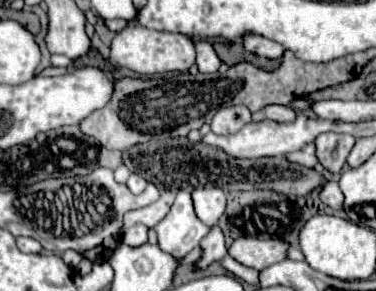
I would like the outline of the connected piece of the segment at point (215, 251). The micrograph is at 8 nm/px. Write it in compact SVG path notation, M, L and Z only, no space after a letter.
M213 226L209 230L209 236L201 240L201 258L195 262L195 270L207 270L211 264L219 262L227 254L225 236L219 226Z

